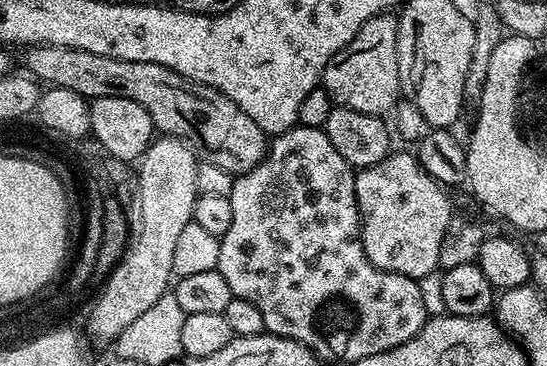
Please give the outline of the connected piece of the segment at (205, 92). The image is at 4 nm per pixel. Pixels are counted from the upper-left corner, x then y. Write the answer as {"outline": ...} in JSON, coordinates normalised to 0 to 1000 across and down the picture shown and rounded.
{"outline":[[[130,128],[53,131],[51,172],[64,219],[93,238],[115,238],[137,249],[163,276],[185,260],[227,265],[249,276],[271,309],[283,361],[313,380],[327,380],[377,432],[386,456],[413,467],[422,484],[446,478],[468,462],[490,421],[490,372],[439,287],[417,276],[410,254],[371,227],[355,227],[324,205],[314,189],[283,172],[227,167],[212,156],[190,156],[183,145],[161,145]]]}

